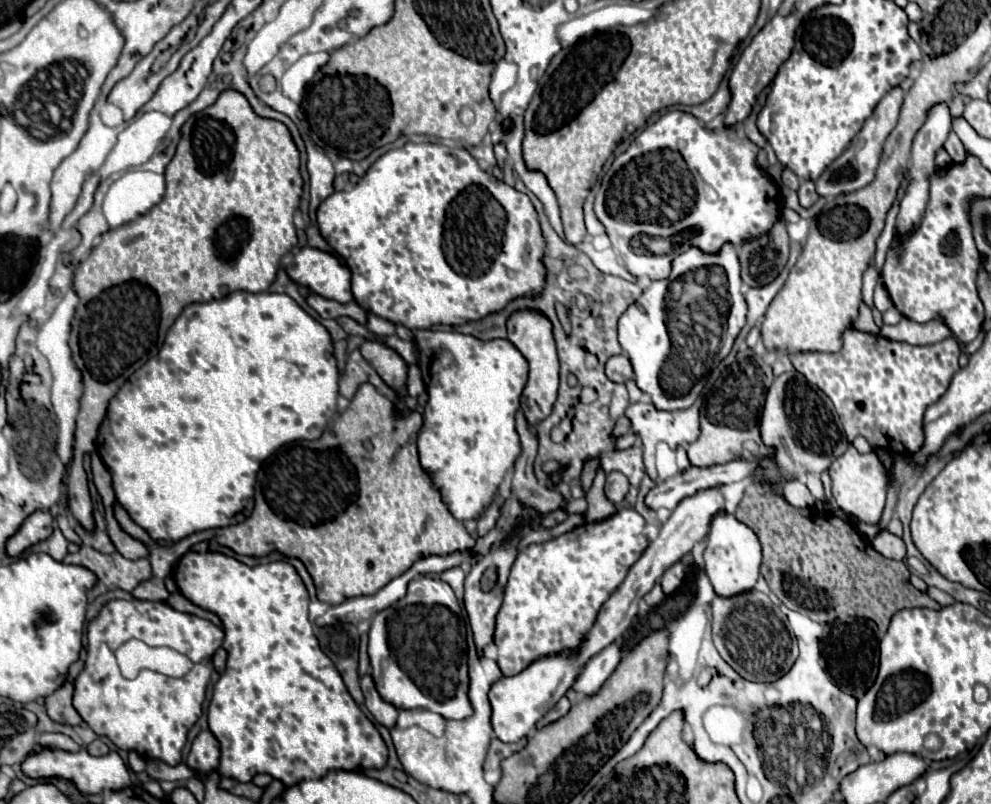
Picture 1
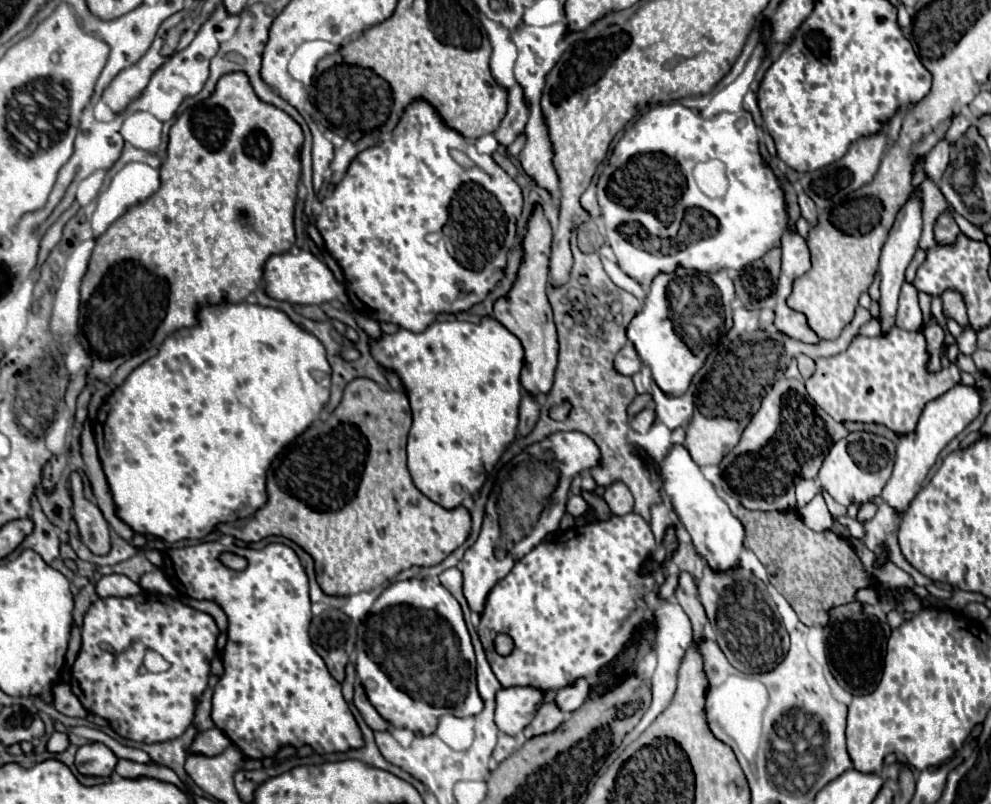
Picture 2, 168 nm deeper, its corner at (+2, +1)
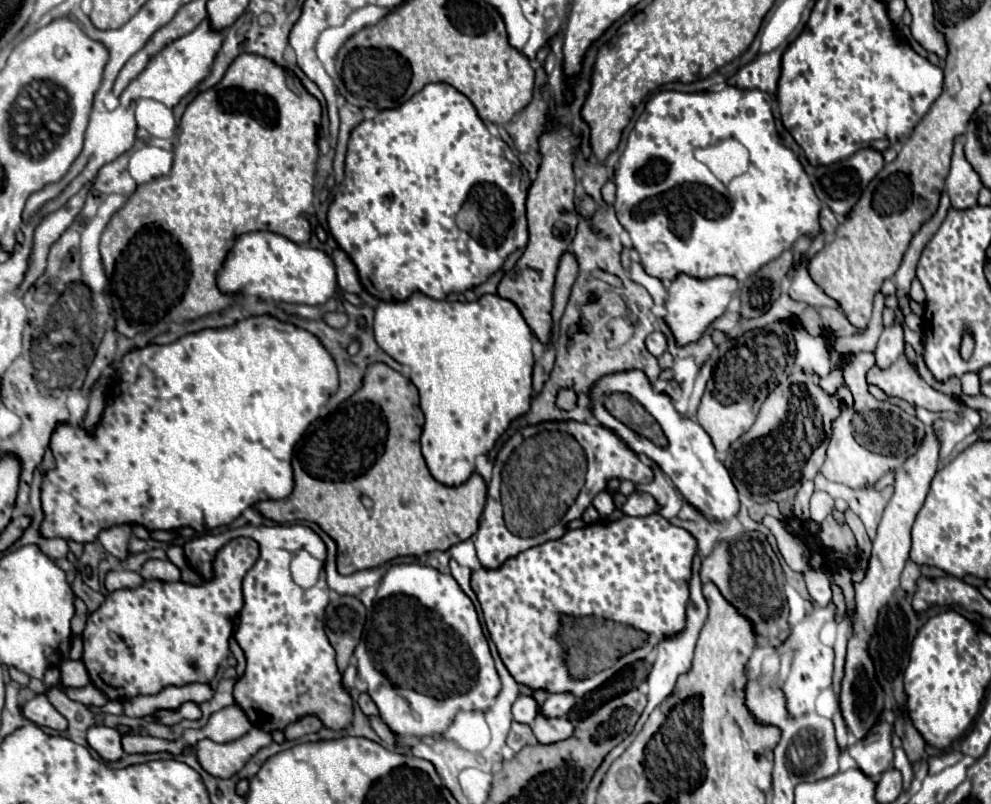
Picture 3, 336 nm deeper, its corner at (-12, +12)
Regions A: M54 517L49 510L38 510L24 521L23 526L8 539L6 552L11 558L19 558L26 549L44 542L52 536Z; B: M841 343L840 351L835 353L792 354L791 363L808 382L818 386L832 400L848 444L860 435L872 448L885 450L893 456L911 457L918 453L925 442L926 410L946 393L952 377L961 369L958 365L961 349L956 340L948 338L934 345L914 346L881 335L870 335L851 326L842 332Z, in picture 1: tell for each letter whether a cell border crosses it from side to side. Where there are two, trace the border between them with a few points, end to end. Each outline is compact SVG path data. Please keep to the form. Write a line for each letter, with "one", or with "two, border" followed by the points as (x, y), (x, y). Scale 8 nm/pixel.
A: one
B: one

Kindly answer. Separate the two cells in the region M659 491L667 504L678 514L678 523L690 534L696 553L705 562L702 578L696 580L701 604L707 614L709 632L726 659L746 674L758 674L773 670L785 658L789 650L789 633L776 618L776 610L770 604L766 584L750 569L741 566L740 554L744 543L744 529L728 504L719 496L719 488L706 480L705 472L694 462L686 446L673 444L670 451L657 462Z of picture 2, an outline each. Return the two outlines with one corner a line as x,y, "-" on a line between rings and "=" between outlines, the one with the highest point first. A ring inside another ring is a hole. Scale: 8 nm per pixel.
673,444
670,451
657,462
654,462
657,472
659,491
667,504
678,514
678,523
690,534
696,553
712,570
723,571
733,566
741,565
740,554
744,543
744,529
735,517
728,504
719,496
719,488
712,486
706,480
705,472
694,462
686,446
=
704,565
702,578
696,580
701,604
707,614
709,632
718,647
722,649
726,659
746,674
758,674
773,670
785,658
789,650
789,633
776,618
776,610
770,604
766,584
759,580
750,569
741,565
728,570
712,570

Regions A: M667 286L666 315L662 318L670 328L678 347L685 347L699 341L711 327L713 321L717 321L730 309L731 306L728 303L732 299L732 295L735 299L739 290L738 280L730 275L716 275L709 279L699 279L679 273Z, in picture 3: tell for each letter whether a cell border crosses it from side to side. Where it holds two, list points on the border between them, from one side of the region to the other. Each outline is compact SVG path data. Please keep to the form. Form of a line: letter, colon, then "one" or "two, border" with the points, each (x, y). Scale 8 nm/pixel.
A: one

